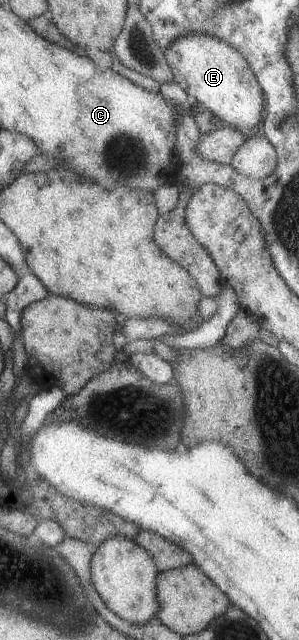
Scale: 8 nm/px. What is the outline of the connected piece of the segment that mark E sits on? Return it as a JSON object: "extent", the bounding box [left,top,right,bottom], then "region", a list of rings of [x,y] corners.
{"extent":[163,33,263,131],"region":[[[193,33],[193,35],[179,37],[171,45],[167,45],[163,55],[175,83],[185,91],[185,94],[191,96],[203,108],[207,109],[209,113],[213,113],[213,117],[217,119],[219,125],[233,127],[233,129],[241,131],[241,129],[255,127],[263,117],[261,112],[263,108],[261,87],[257,84],[255,75],[249,69],[247,61],[231,45],[209,35]]]}

